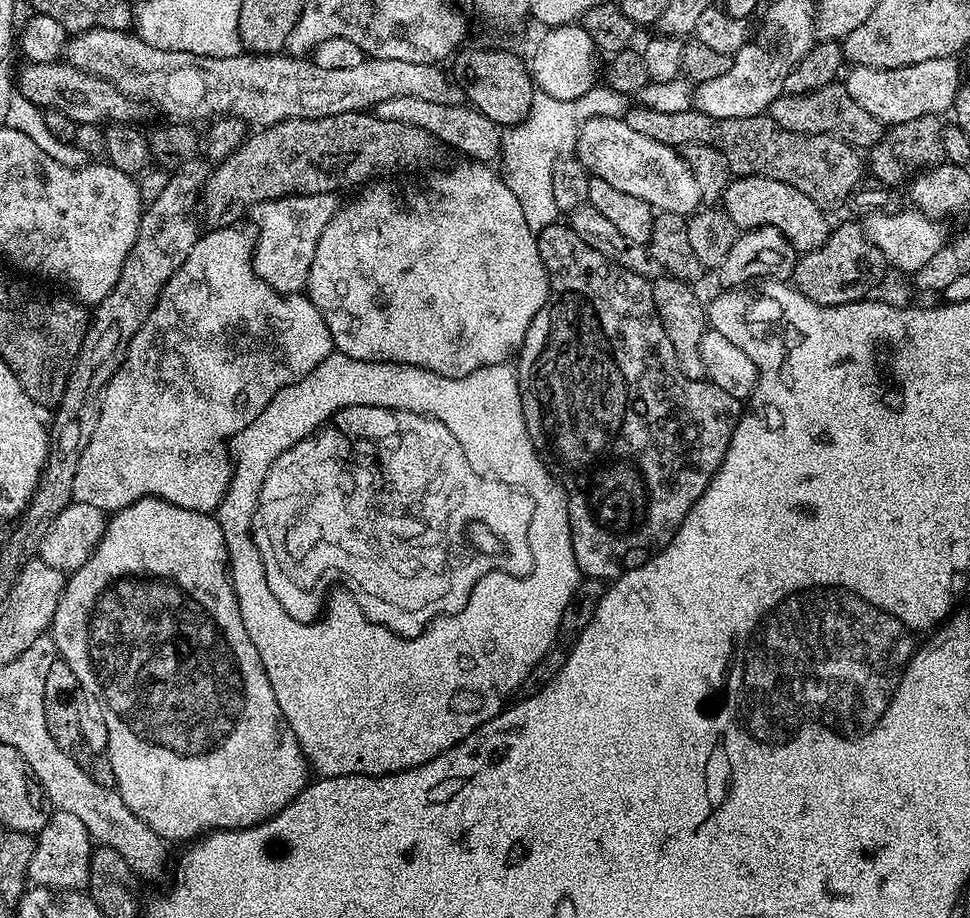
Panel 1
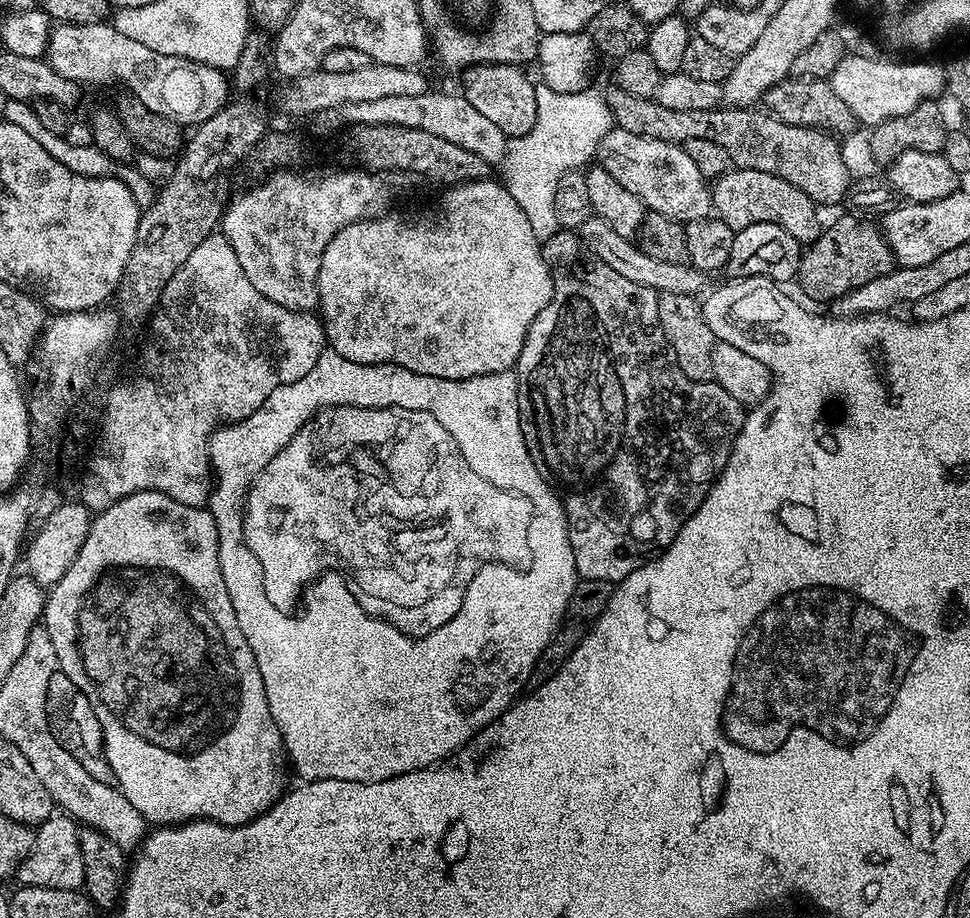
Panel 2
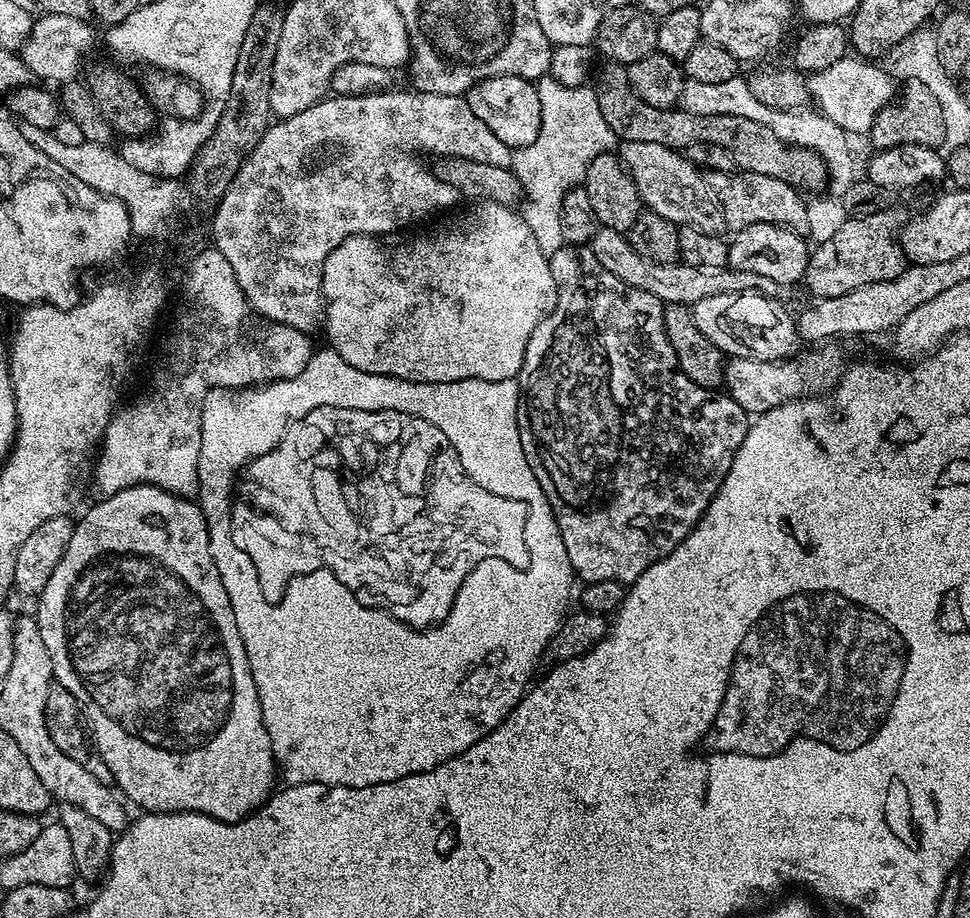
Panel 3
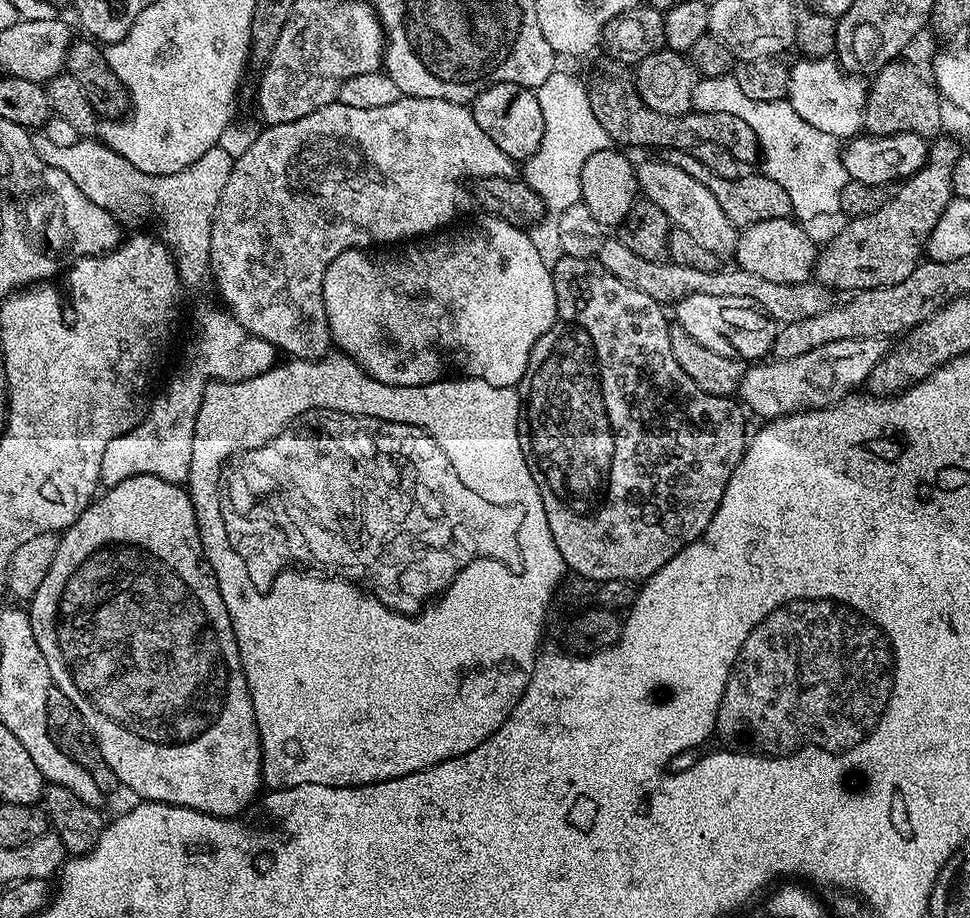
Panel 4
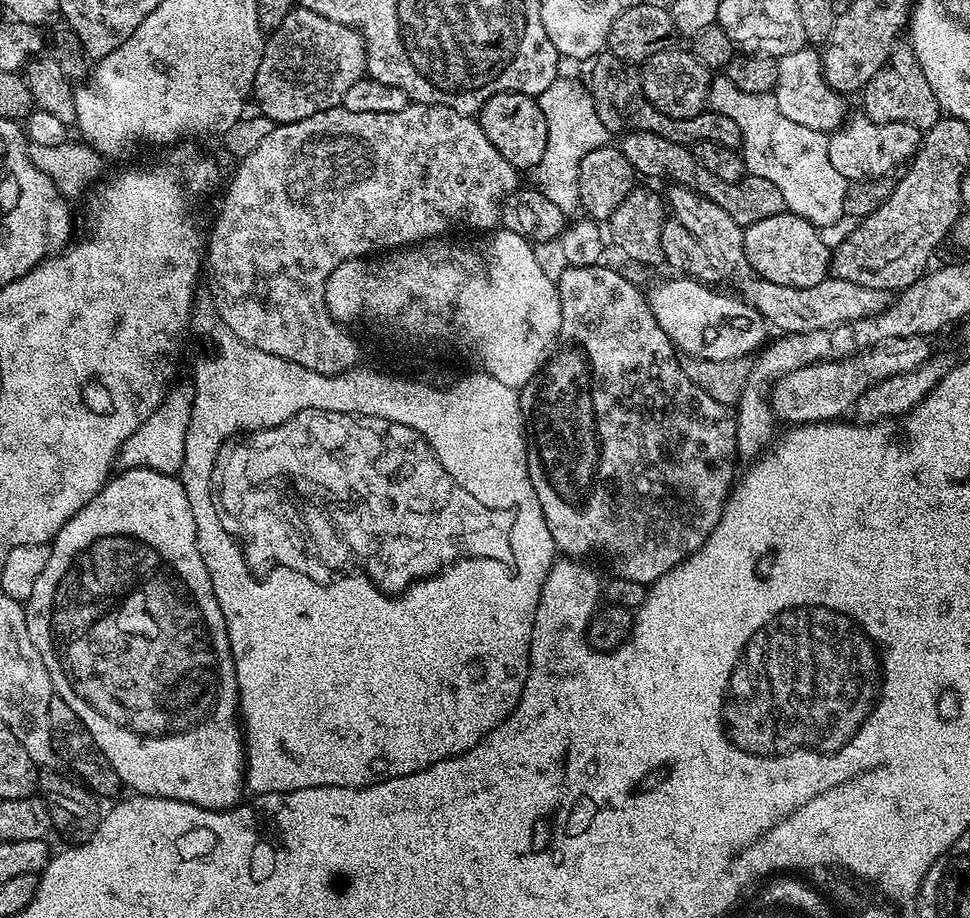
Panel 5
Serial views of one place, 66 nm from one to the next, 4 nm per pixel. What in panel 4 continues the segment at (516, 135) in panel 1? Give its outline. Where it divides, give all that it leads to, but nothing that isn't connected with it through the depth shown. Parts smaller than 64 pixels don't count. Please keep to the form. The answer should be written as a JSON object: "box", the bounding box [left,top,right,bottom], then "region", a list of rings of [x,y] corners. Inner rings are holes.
{"box":[522,70,613,268],"region":[[[557,70],[542,82],[540,88],[535,89],[538,106],[542,106],[544,119],[544,133],[542,146],[528,160],[522,164],[522,178],[532,187],[534,194],[542,198],[544,211],[549,217],[532,225],[528,232],[530,242],[534,242],[534,250],[546,262],[548,268],[553,268],[565,255],[562,248],[561,235],[558,234],[558,216],[580,199],[580,183],[582,182],[582,166],[586,166],[586,158],[590,154],[598,154],[598,150],[613,147],[613,141],[606,130],[598,122],[597,116],[590,106],[588,85],[582,79],[571,76],[568,72]]]}

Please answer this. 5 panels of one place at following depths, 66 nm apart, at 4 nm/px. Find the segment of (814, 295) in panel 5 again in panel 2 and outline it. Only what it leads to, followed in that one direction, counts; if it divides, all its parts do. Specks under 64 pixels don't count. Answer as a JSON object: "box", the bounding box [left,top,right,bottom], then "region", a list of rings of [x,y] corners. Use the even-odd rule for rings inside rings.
{"box":[578,214,705,296],"region":[[[595,214],[581,225],[578,235],[580,235],[581,242],[588,247],[585,249],[591,255],[595,256],[597,260],[601,260],[606,266],[610,266],[610,270],[614,270],[614,274],[622,274],[622,278],[626,278],[629,282],[638,282],[638,286],[652,288],[657,294],[669,292],[670,294],[696,296],[705,291],[705,273],[684,262],[671,264],[670,262],[655,261],[654,258],[644,254],[643,250],[629,237],[616,233],[611,226],[606,226],[606,222]]]}

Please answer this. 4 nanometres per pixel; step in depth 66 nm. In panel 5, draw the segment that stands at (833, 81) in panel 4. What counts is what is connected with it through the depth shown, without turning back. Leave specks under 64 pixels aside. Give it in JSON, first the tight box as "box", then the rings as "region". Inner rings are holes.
{"box":[774,46,845,134],"region":[[[805,46],[776,60],[776,86],[774,95],[778,110],[793,122],[831,134],[844,123],[845,97],[826,82],[820,67],[821,53],[815,47]]]}

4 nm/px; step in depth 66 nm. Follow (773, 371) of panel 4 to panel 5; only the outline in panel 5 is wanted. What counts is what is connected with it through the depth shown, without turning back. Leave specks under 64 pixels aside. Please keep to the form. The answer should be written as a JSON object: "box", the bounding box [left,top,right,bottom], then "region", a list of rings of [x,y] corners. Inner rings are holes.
{"box":[770,336,934,425],"region":[[[911,336],[903,340],[894,338],[887,342],[881,342],[874,348],[861,351],[859,354],[845,356],[843,358],[829,358],[819,360],[817,364],[802,366],[790,374],[780,377],[771,385],[770,407],[772,413],[779,421],[789,420],[789,425],[797,424],[818,424],[821,422],[836,422],[841,419],[844,411],[851,409],[855,405],[856,399],[864,395],[868,388],[874,387],[878,382],[882,382],[891,376],[905,376],[907,372],[914,372],[917,368],[927,364],[934,355],[929,341],[923,336]]]}

